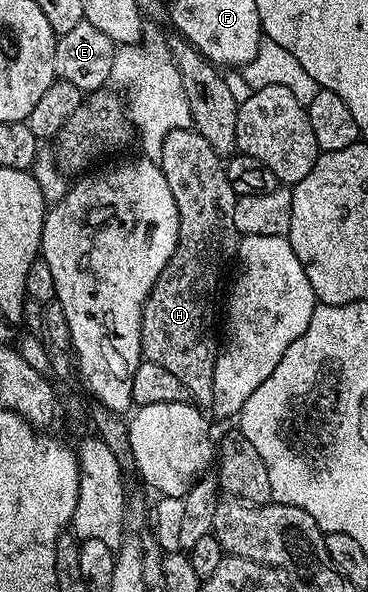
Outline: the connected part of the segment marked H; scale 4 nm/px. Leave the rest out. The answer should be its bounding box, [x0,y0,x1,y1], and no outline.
[140,128,240,408]

